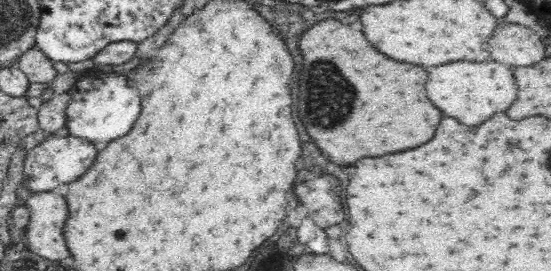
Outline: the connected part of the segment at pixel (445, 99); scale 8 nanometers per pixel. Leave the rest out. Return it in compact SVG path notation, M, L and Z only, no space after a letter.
M491 60L491 62L449 62L441 66L427 68L427 96L435 102L437 108L445 112L445 116L455 116L463 120L463 124L481 124L487 116L495 112L507 110L518 94L512 66Z

